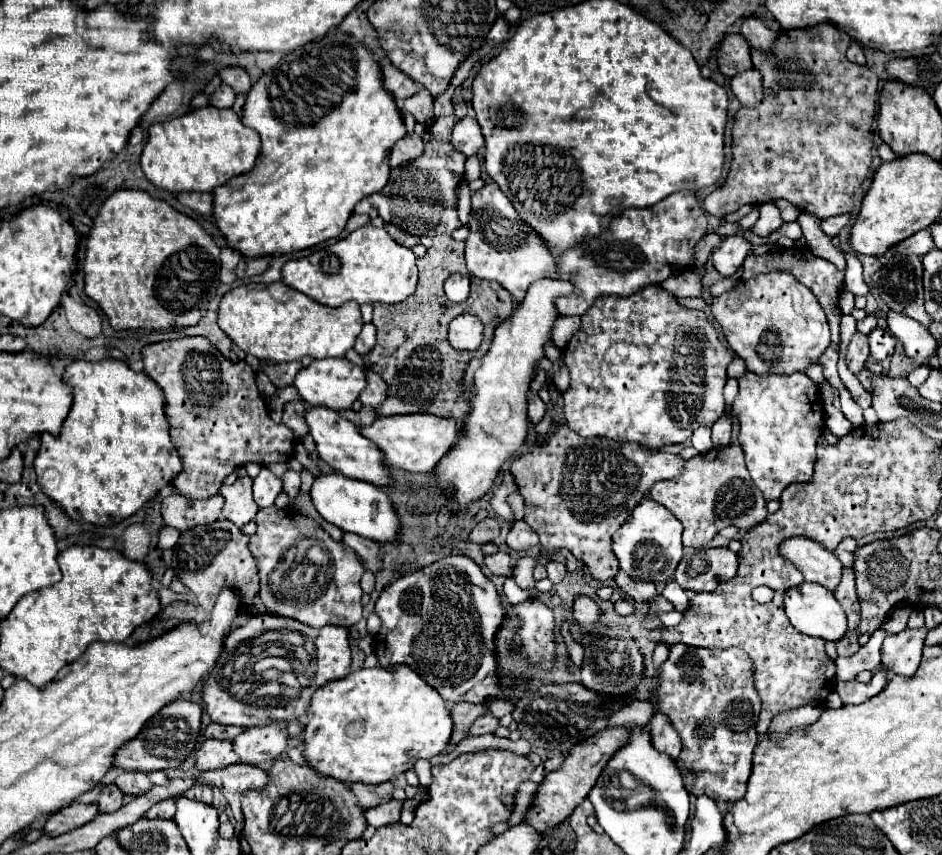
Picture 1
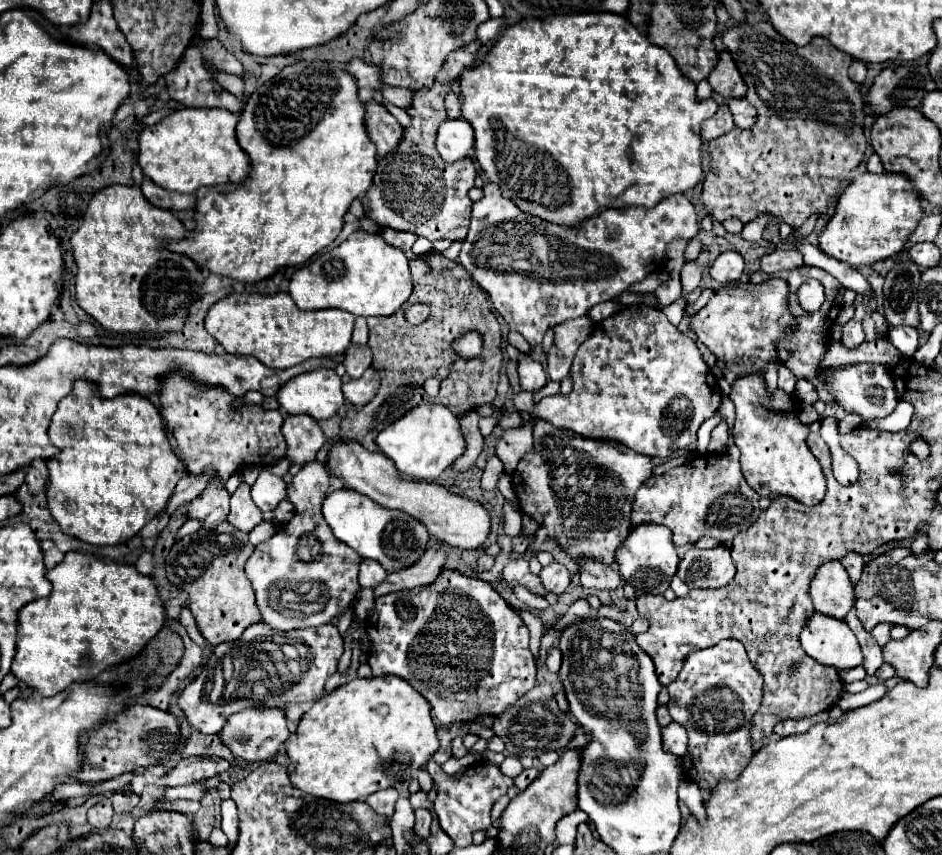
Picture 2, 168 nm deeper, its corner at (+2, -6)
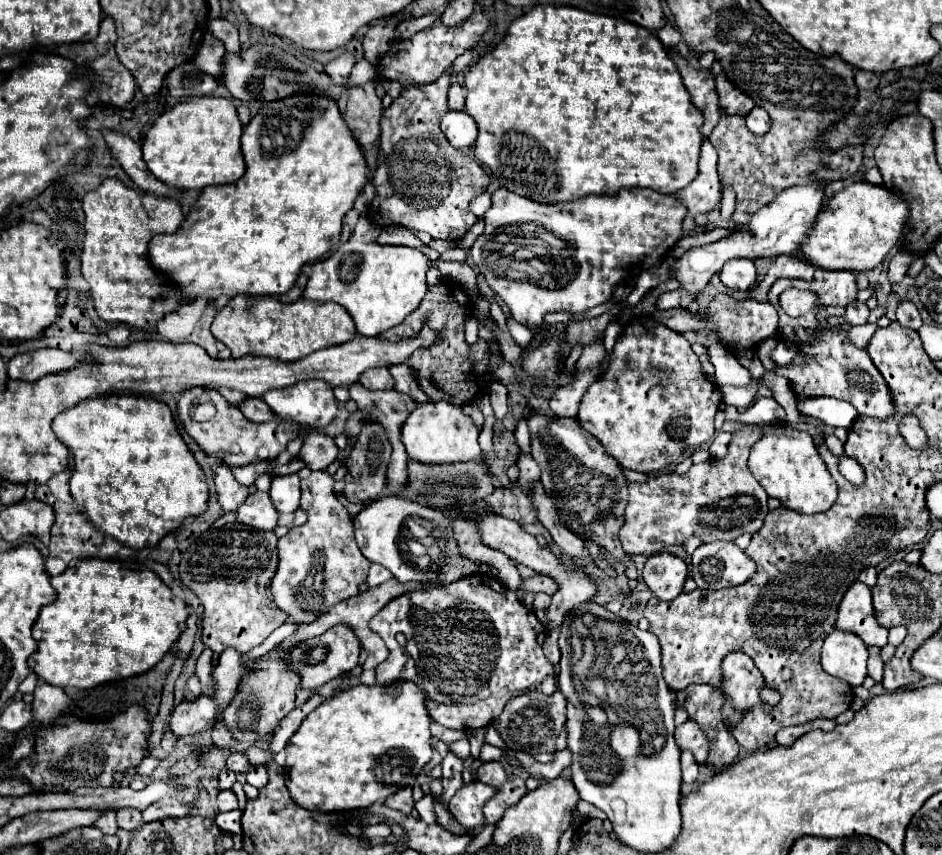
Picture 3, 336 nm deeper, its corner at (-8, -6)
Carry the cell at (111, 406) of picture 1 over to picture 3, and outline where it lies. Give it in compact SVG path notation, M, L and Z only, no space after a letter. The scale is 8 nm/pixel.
M107 395L85 399L65 409L53 421L55 435L71 451L71 495L79 511L89 517L89 523L109 537L115 537L125 547L153 547L161 537L175 531L183 519L205 511L209 487L189 447L181 439L171 409L153 397L145 395Z

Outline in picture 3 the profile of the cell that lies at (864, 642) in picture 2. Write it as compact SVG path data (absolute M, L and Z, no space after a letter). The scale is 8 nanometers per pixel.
M869 647L869 675L875 679L875 683L879 683L883 677L883 659L879 651L879 647Z

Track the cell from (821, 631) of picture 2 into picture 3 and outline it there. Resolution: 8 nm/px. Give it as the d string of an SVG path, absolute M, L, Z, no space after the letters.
M831 631L823 641L821 665L823 669L849 685L861 685L867 675L867 645L849 631Z

